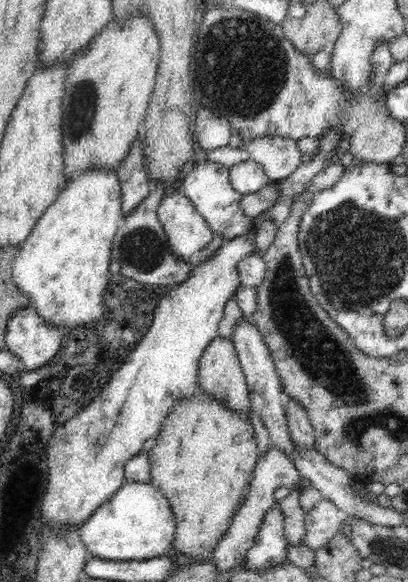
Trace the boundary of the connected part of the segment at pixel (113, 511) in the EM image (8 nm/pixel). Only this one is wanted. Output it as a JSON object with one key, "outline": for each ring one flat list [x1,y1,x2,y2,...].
{"outline":[[150,482,125,483,79,529,94,557,105,561,147,561,168,554,175,537,175,516,169,500]]}

